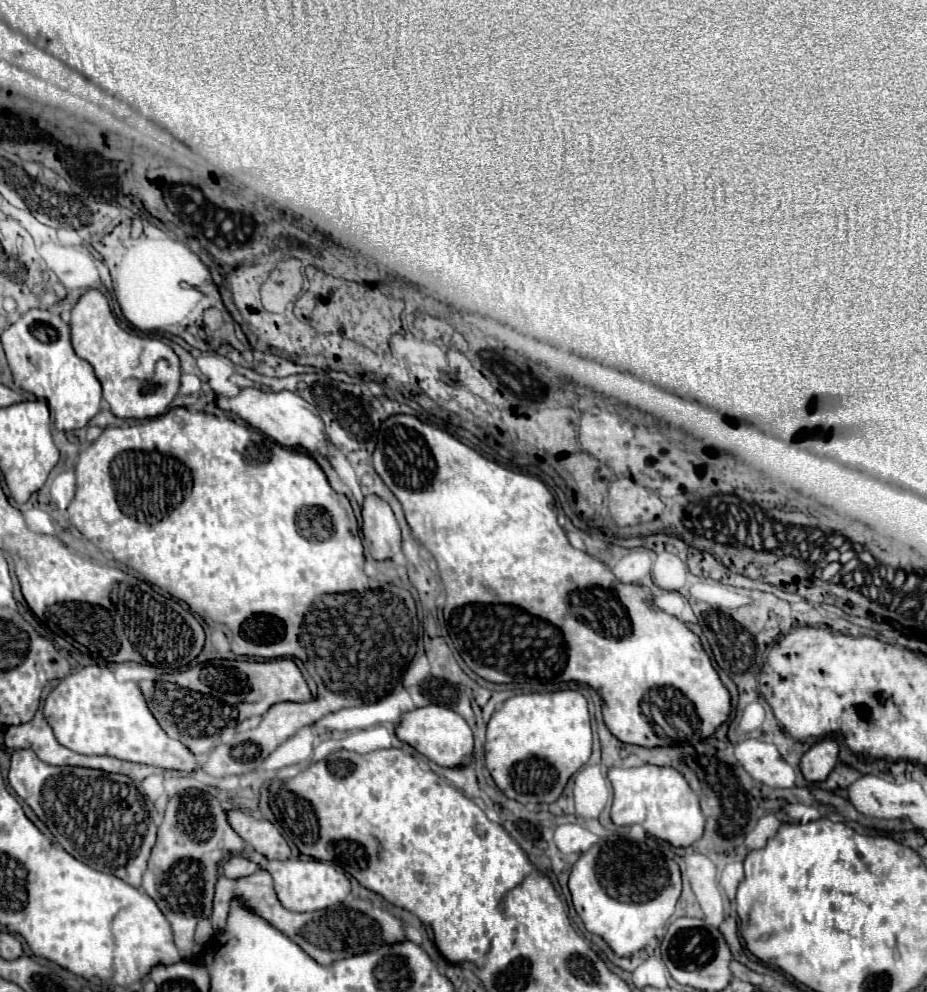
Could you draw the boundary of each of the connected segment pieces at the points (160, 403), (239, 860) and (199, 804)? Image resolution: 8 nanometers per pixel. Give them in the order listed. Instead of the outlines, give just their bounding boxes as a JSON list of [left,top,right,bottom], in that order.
[[69,289,181,419],[223,857,259,879],[141,789,245,955]]

